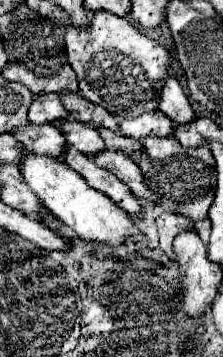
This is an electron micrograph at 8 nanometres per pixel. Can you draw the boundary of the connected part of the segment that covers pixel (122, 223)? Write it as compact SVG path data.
M25 153L21 157L19 167L21 175L25 177L25 183L43 201L49 213L53 213L59 221L69 225L81 239L101 243L123 243L127 237L133 237L137 243L141 243L141 247L147 247L147 239L139 235L137 227L131 223L127 213L119 209L107 195L89 187L87 181L77 171L73 171L65 161L37 153Z

